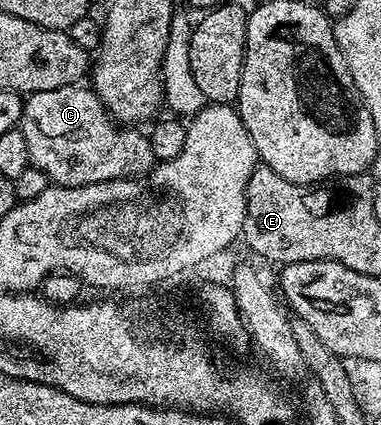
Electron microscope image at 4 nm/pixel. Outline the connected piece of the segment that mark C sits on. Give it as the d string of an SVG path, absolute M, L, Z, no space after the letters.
M80 84L68 85L24 98L19 128L27 139L30 166L47 174L52 184L67 187L113 181L116 177L137 179L152 173L155 158L148 136L140 133L140 128L122 127L110 117L92 88L81 88Z

